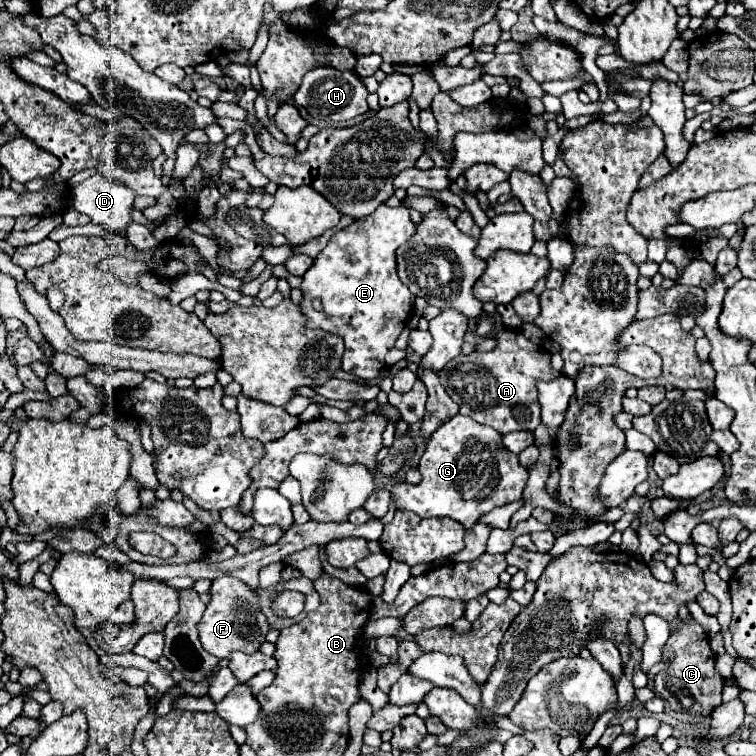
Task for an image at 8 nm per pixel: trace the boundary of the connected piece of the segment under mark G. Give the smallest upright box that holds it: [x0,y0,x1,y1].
[391,414,527,528]

